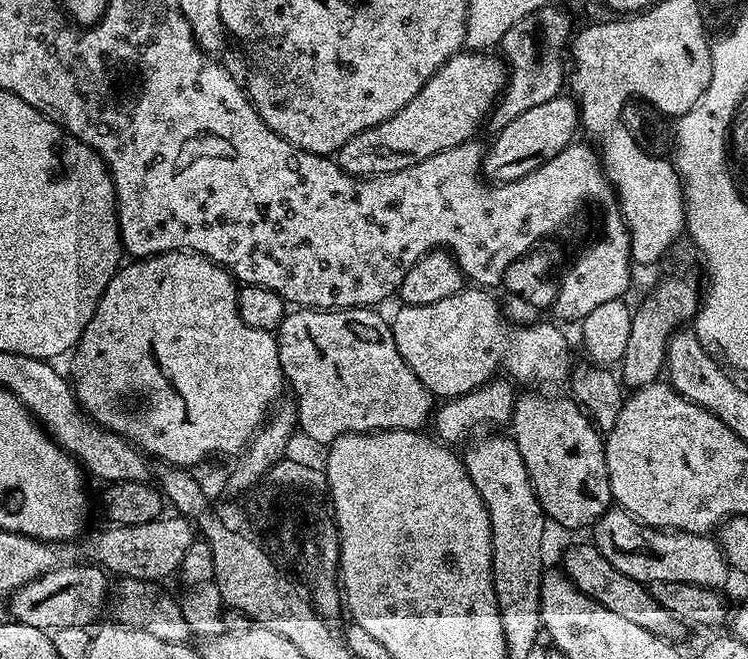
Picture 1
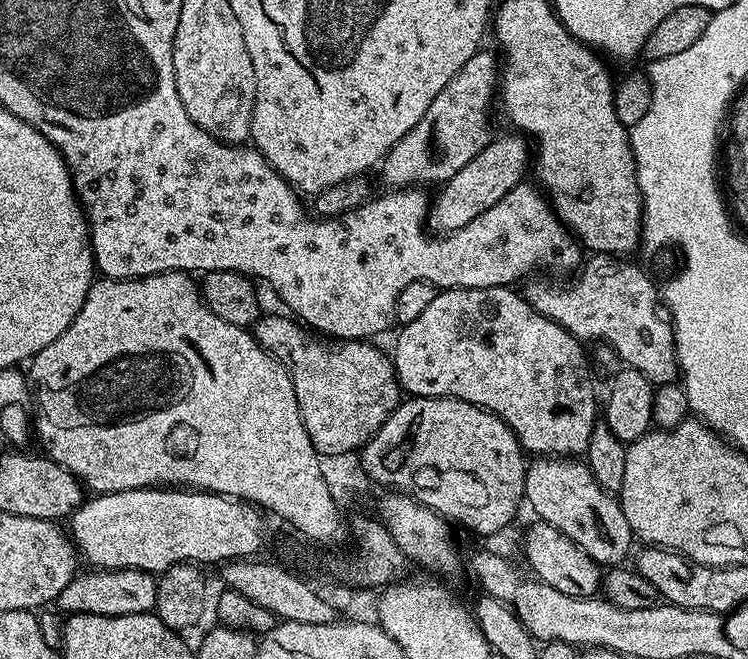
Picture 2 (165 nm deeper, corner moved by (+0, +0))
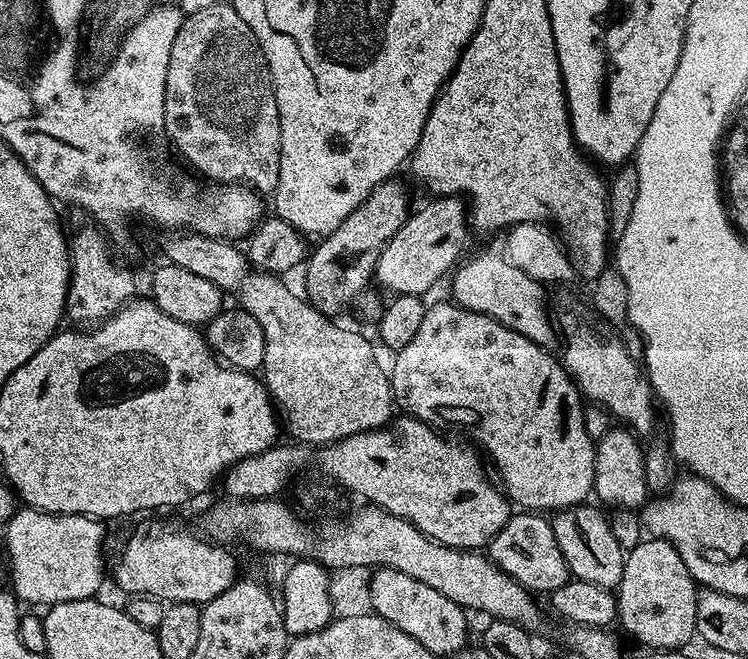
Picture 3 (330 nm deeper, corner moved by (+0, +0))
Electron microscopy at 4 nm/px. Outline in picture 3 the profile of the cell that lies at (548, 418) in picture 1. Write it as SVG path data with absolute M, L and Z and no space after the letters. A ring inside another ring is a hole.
M588 507L566 508L555 513L550 520L554 538L558 538L558 550L562 550L562 558L566 558L566 566L575 579L615 589L622 578L626 553L622 546L618 546L618 538L614 538L609 517L604 517L599 507Z

